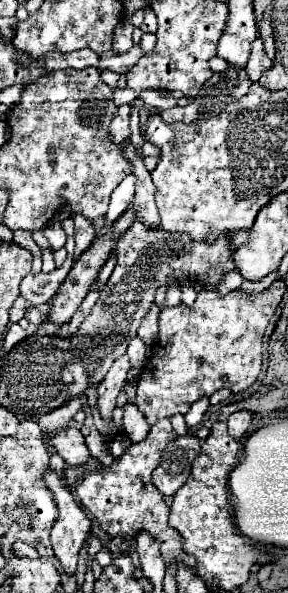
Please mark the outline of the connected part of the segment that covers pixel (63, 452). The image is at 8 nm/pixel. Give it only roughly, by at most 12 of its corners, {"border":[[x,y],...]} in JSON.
{"border":[[75,427],[45,435],[73,467],[85,465],[89,449]]}

